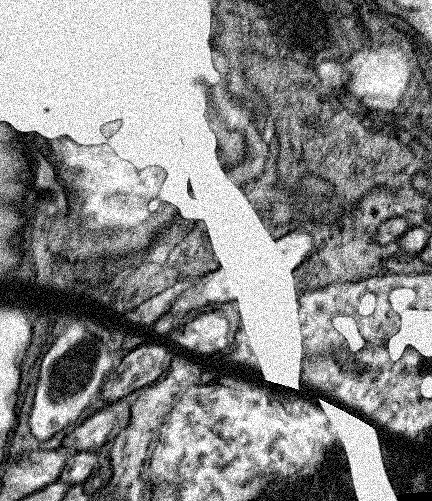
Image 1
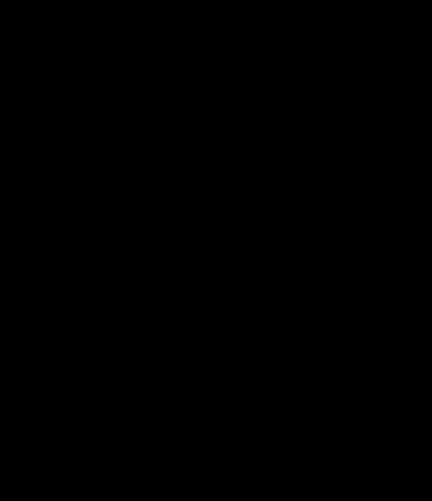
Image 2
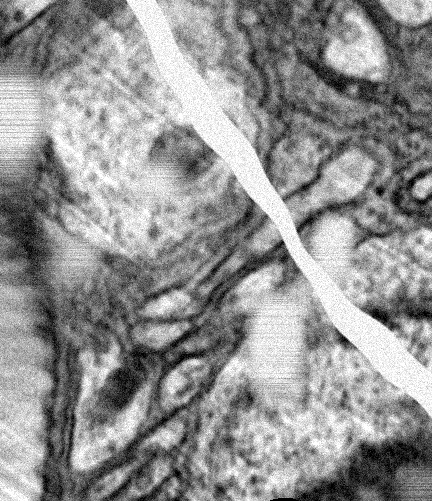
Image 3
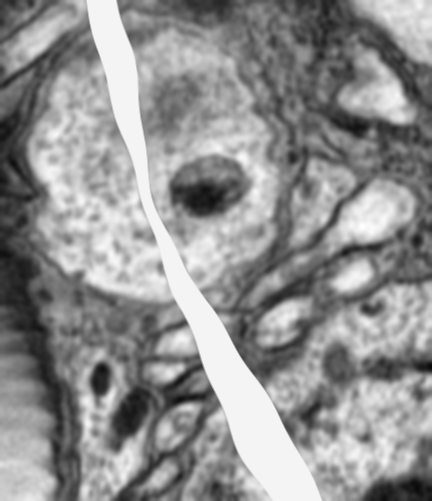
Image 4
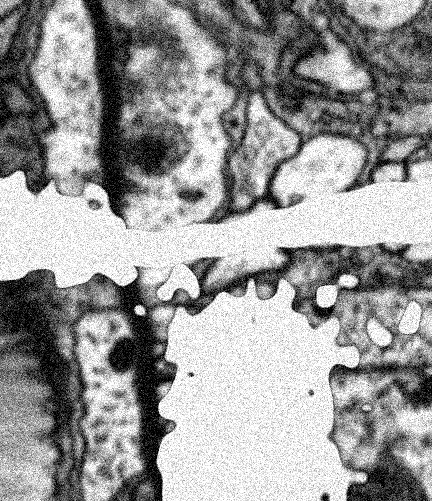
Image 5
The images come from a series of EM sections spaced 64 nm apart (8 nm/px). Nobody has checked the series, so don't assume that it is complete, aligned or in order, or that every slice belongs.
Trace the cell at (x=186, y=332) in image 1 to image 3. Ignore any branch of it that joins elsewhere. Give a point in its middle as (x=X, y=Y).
(x=255, y=292)

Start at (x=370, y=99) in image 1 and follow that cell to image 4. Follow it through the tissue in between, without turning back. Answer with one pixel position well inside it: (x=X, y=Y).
(x=377, y=93)

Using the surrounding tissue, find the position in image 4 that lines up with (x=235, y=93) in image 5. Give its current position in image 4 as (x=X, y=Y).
(x=291, y=128)

